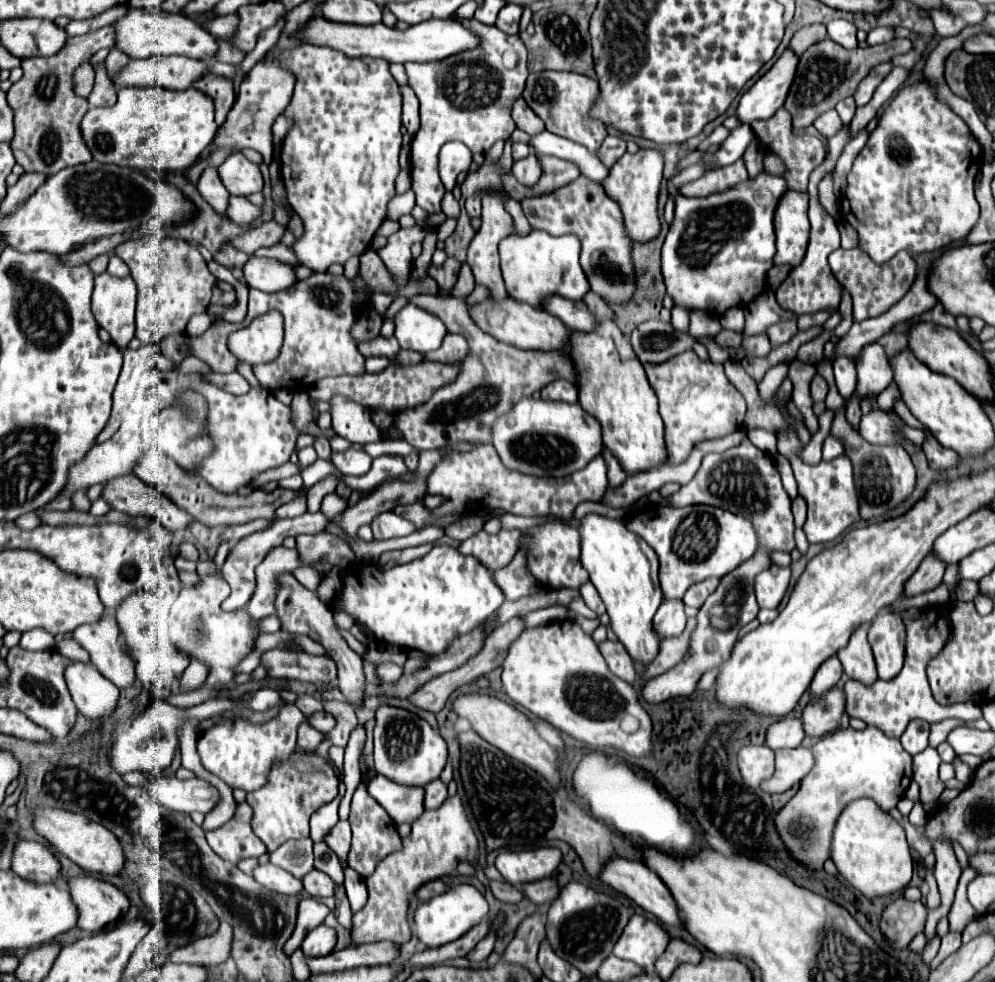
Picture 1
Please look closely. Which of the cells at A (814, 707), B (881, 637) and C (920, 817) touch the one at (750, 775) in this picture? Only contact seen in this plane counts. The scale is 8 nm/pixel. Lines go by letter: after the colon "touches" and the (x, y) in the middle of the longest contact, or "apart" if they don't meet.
A: apart
B: apart
C: apart

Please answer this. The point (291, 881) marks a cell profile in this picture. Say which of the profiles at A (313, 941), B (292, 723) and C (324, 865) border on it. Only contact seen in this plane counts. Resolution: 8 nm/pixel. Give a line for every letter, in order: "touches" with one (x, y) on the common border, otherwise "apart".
A: apart
B: apart
C: apart

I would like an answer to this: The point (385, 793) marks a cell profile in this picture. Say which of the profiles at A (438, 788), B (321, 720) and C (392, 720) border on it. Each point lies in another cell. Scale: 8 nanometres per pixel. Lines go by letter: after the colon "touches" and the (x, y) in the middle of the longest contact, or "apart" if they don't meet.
A: touches (423, 799)
B: apart
C: touches (398, 782)

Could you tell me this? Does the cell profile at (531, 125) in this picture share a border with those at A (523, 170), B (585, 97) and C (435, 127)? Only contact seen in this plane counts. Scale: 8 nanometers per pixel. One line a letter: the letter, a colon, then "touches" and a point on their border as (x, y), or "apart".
A: apart
B: touches (534, 112)
C: touches (511, 112)

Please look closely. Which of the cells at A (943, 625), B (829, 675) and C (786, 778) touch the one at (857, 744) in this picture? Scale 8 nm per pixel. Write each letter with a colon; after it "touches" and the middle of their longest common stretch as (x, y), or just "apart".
A: touches (883, 732)
B: apart
C: touches (813, 766)

